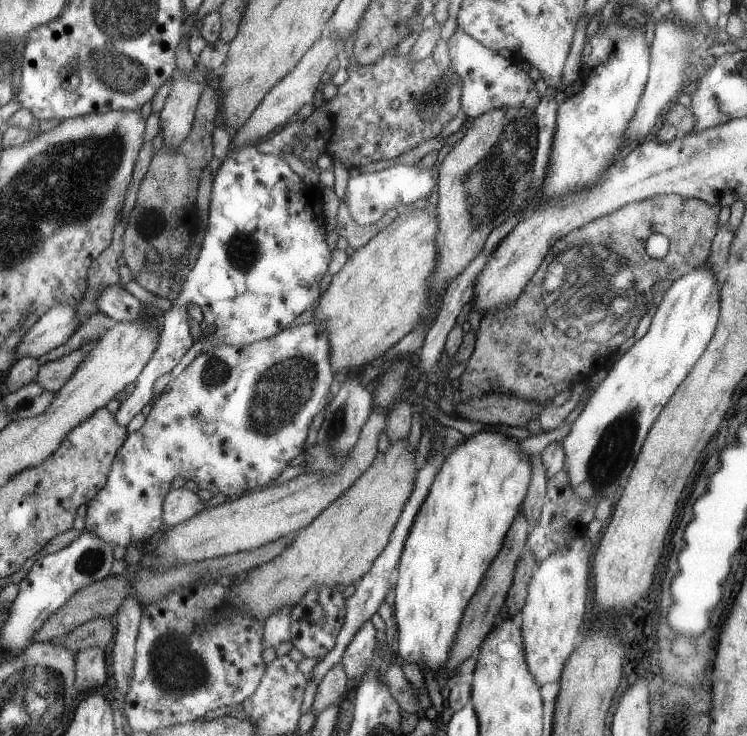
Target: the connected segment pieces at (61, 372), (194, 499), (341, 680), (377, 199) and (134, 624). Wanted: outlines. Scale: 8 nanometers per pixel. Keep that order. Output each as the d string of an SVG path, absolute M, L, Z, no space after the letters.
M83 345L56 360L40 365L35 380L46 392L58 392L92 349L92 345Z
M186 486L170 489L164 500L162 524L173 527L185 520L196 516L204 510L204 504L198 494L187 489Z
M342 661L324 676L324 680L317 686L315 700L310 708L314 712L314 718L320 716L324 708L328 708L330 704L338 704L343 697L347 696L349 692L349 689L346 688L348 679Z
M422 159L415 164L396 164L379 172L364 172L360 167L354 166L347 170L350 178L342 200L348 204L350 218L358 226L379 222L384 212L394 208L398 202L410 207L422 206L430 198L433 189L438 186L440 176L440 165L436 166L434 162L431 166L425 166Z
M132 597L124 598L116 612L116 640L112 652L114 679L118 691L124 696L130 688L140 620L141 606Z

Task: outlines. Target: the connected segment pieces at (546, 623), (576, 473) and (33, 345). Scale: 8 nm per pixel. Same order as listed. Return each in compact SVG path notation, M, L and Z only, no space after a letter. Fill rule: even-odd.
M585 534L578 535L568 540L546 560L539 562L538 572L530 581L529 598L522 609L521 629L530 672L533 673L534 680L542 686L558 681L566 658L574 652L576 636L580 634L580 626L586 614L586 600L590 590L590 554L592 542Z
M708 258L694 270L677 278L664 292L664 298L656 308L648 332L608 367L607 376L590 395L582 412L573 422L569 434L560 441L564 446L570 486L576 496L586 502L594 500L598 508L600 500L612 496L614 489L622 486L620 482L626 471L630 474L630 470L634 468L636 456L640 454L640 448L652 424L713 340L720 319L722 286L723 279L716 278L714 266L708 262Z
M56 304L38 320L16 348L15 361L20 358L40 358L44 353L58 348L79 327L76 308Z

